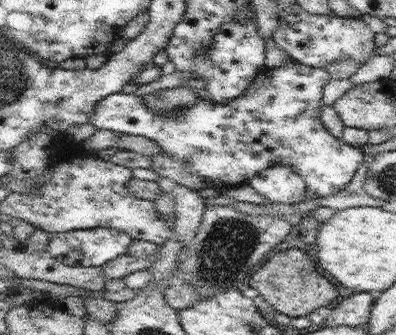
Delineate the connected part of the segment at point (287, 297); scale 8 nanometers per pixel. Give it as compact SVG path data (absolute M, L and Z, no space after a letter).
M289 249L289 251L280 251L272 253L267 259L269 263L264 263L265 267L259 267L248 282L255 289L263 293L265 299L269 299L279 311L290 317L303 317L331 305L339 297L339 289L327 275L323 275L317 267L317 263L311 259L311 255L303 249Z

